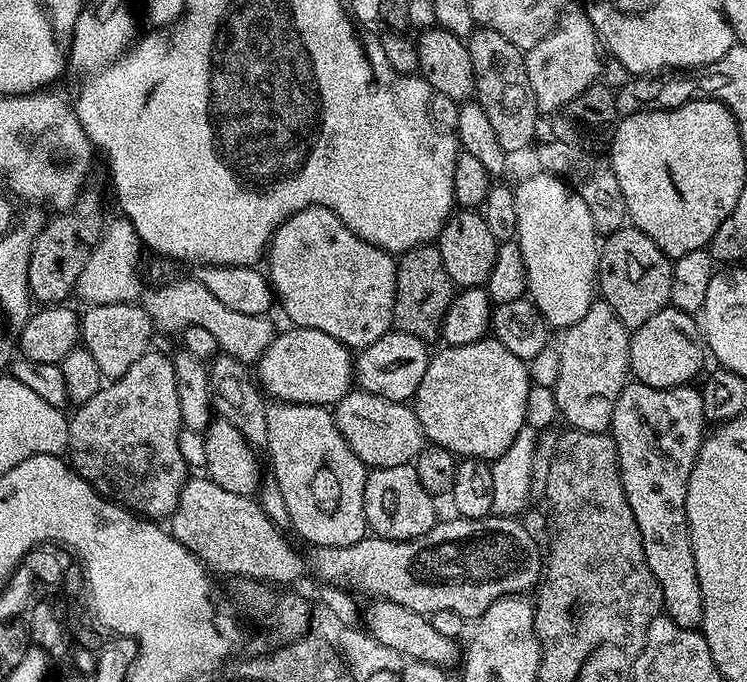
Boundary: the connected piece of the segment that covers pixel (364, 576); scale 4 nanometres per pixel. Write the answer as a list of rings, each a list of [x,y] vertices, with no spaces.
[[[495,514],[484,516],[481,520],[451,519],[441,519],[433,528],[426,530],[426,534],[413,540],[387,540],[368,534],[350,546],[313,547],[312,572],[324,584],[335,584],[338,588],[357,593],[369,592],[369,597],[398,602],[398,606],[406,606],[406,610],[425,614],[454,610],[454,614],[465,618],[478,618],[503,596],[528,594],[539,585],[542,579],[542,548],[519,524],[519,519]]]

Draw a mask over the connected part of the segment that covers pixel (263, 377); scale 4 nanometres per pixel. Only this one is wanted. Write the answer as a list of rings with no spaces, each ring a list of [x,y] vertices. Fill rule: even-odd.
[[[295,326],[289,329],[281,336],[273,335],[270,346],[266,346],[255,365],[260,388],[276,402],[334,406],[354,384],[354,360],[349,349],[330,338],[330,334],[322,334],[322,330]]]

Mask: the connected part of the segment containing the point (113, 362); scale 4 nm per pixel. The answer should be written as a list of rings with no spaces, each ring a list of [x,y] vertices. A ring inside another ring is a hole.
[[[139,303],[94,304],[83,309],[80,316],[80,340],[109,381],[116,381],[130,366],[149,352],[154,333],[152,319]]]

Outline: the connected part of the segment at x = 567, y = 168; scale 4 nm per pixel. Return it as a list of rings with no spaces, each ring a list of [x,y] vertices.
[[[548,138],[548,141],[544,145],[539,145],[536,148],[536,152],[543,171],[550,175],[559,176],[573,191],[581,196],[583,202],[586,202],[597,233],[607,234],[625,227],[626,221],[628,220],[628,211],[626,210],[626,202],[622,198],[622,186],[618,186],[618,178],[614,174],[611,163],[605,157],[603,160],[602,157],[595,156],[592,153],[595,151],[589,150],[587,147],[578,144],[567,144],[555,138]]]

